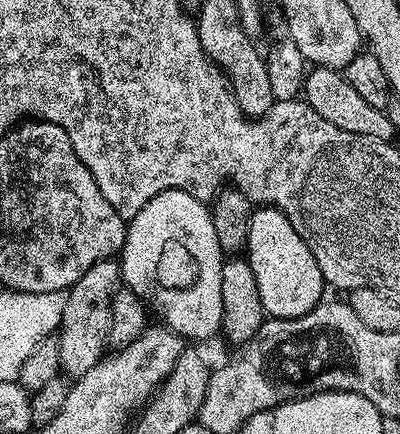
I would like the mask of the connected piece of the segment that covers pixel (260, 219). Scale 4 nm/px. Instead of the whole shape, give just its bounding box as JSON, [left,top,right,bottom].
[244,206,328,318]

